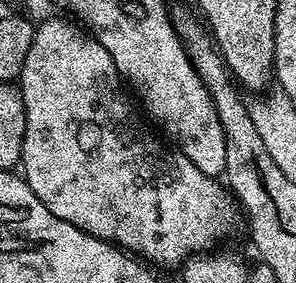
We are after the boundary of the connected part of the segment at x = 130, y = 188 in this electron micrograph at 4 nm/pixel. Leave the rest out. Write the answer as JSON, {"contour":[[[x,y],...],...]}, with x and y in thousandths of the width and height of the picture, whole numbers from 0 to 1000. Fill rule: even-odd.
{"contour":[[[176,60],[166,74],[132,78],[122,88],[115,152],[101,152],[101,180],[88,180],[88,223],[74,223],[74,251],[61,276],[61,311],[88,392],[88,477],[74,491],[74,548],[68,551],[81,643],[101,661],[101,675],[115,675],[115,689],[128,689],[128,703],[142,703],[142,717],[155,717],[155,731],[172,753],[196,760],[196,774],[223,774],[223,788],[264,802],[284,823],[318,830],[334,852],[368,852],[375,866],[483,915],[517,940],[595,936],[595,943],[608,943],[639,908],[726,883],[740,869],[730,862],[753,837],[777,834],[784,806],[797,795],[804,724],[780,678],[733,629],[669,604],[669,590],[655,590],[655,576],[642,576],[642,562],[628,562],[628,548],[605,527],[571,519],[564,509],[554,516],[473,431],[456,378],[432,360],[432,343],[419,332],[422,304],[412,297],[402,251],[385,237],[385,208],[372,208],[372,180],[358,180],[358,166],[345,166],[345,152],[331,152],[331,138],[260,85],[253,71],[203,60]]]}

